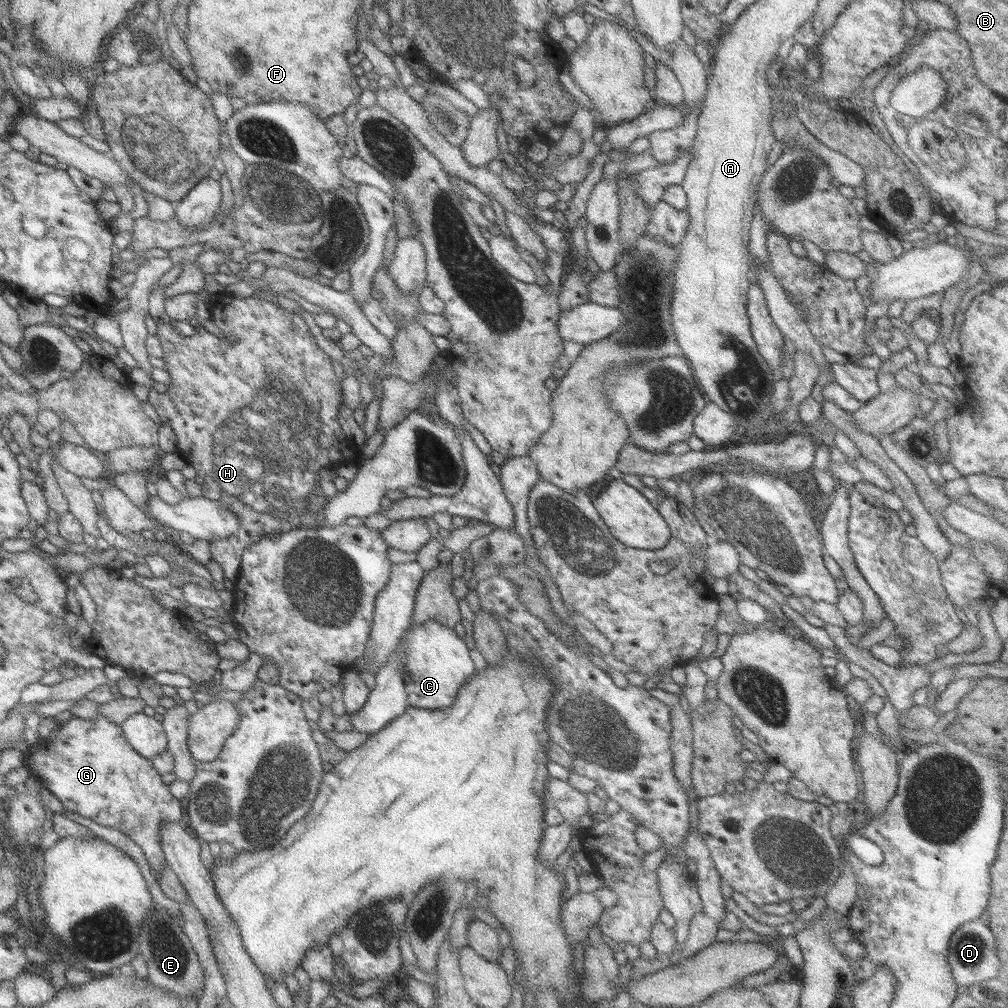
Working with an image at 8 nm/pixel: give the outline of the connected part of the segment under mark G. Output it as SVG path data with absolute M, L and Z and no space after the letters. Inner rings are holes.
M101 715L91 720L72 716L66 722L57 724L44 742L29 745L22 753L23 767L61 803L65 815L77 814L95 824L117 829L141 848L150 870L160 876L166 860L159 847L159 827L163 823L179 823L182 806L171 796L168 786L163 784L150 762L131 749L116 724Z

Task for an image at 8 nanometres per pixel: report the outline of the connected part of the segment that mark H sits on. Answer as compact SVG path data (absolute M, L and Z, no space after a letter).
M228 291L221 294L213 293L206 303L213 326L217 327L223 334L221 339L209 334L202 327L195 327L191 336L184 337L167 323L155 324L157 327L155 336L163 352L161 356L163 372L167 372L169 378L171 378L171 384L162 394L150 390L147 395L147 402L151 404L151 407L157 413L159 421L167 425L173 432L176 453L186 464L189 464L189 468L194 469L197 476L203 478L203 482L200 484L201 496L209 500L218 500L238 520L237 528L234 533L226 536L227 540L223 537L208 542L210 560L219 565L225 578L234 582L239 570L239 556L242 556L244 548L248 544L261 540L265 535L287 532L293 529L313 528L317 527L318 524L322 524L322 510L328 498L323 496L319 488L320 467L333 469L342 463L351 463L358 454L359 447L349 443L347 436L339 427L337 413L343 404L339 381L337 381L332 371L330 358L318 348L301 316L292 312L281 311L277 305L271 306L271 304L266 303L265 300L262 301L260 298L243 300L230 295Z

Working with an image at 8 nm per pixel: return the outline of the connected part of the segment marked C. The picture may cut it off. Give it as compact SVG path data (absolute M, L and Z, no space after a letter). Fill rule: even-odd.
M427 620L421 626L414 626L401 636L395 650L400 656L400 667L404 672L404 689L411 707L425 710L447 708L455 700L459 687L467 682L476 670L469 657L468 648L455 635L453 628L445 628L434 620Z

